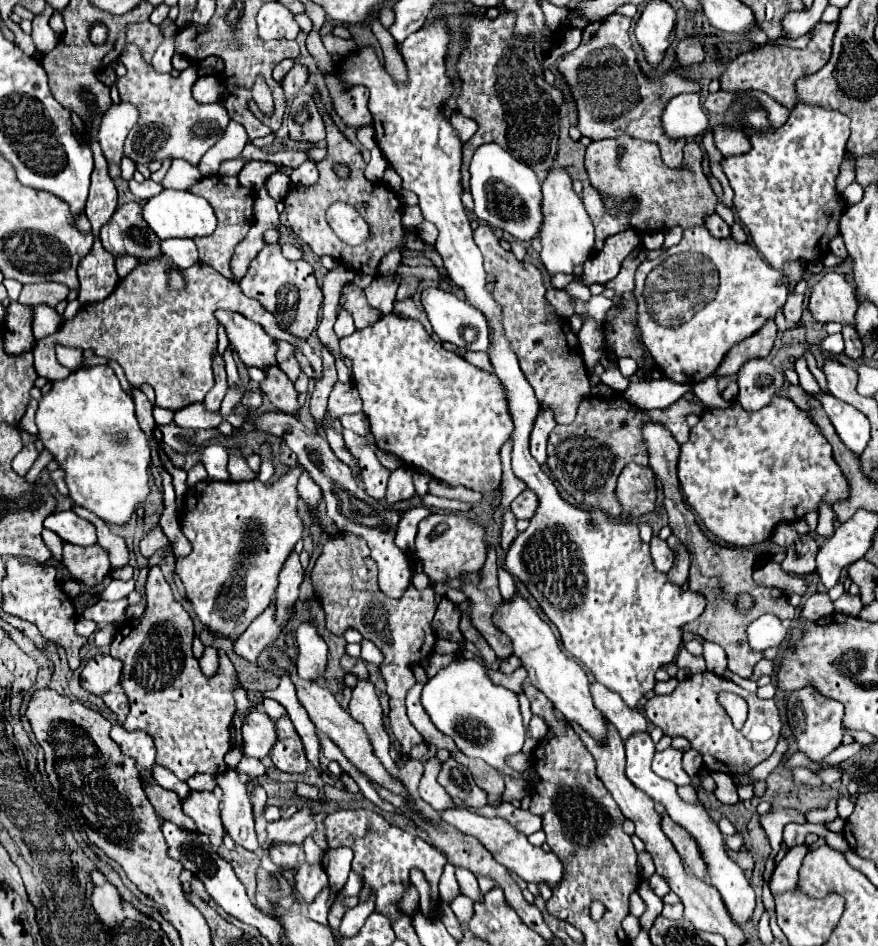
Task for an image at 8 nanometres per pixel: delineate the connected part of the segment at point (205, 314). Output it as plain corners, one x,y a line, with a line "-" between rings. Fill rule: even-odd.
168,258
156,260
156,264
138,264
132,274
120,280
120,286
116,286
106,300
82,306
54,336
38,340
34,348
34,368
38,376
54,382
70,374
70,370
56,360
56,342
66,348
94,350
96,356
116,360
124,368
130,384
150,384
156,390
158,408
178,412
188,404
202,402
212,388
212,352
216,342
210,342
210,316
218,308
242,314
260,324
272,338
284,340
310,356
312,348
306,339
284,332
260,302
244,296
236,282
226,280
212,266
198,262
186,268
184,280
188,280
188,288
184,288
184,292
168,288
168,268
172,268

